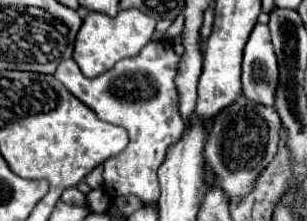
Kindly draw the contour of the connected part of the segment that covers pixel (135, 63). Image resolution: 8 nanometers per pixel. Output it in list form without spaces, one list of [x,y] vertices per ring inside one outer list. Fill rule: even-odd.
[[[151,41],[137,53],[137,57],[123,59],[93,79],[85,77],[73,59],[67,59],[61,67],[57,67],[57,81],[65,83],[65,87],[89,105],[101,121],[121,125],[129,133],[127,149],[103,163],[105,191],[109,197],[137,195],[143,201],[157,201],[157,169],[165,161],[167,147],[177,143],[177,139],[181,139],[181,131],[185,131],[185,123],[177,111],[177,89],[173,83],[177,63],[179,55],[173,51],[169,41]]]

